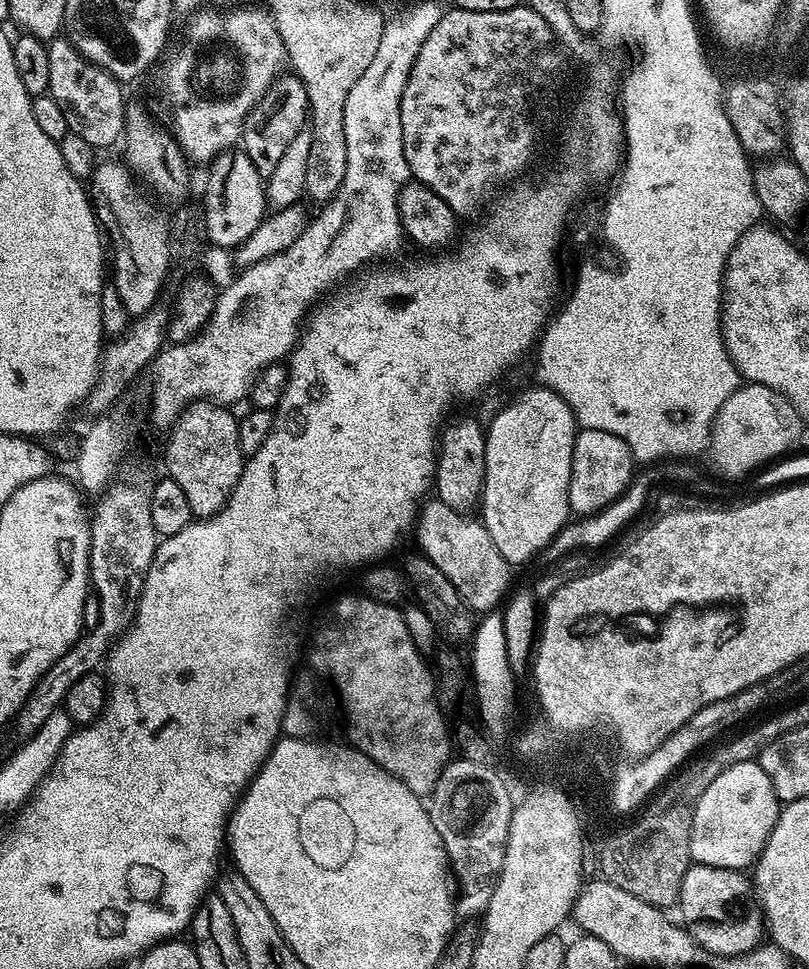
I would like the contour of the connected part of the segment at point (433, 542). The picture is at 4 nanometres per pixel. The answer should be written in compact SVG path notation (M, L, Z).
M439 498L431 500L423 505L416 523L419 549L446 575L472 611L478 614L493 611L497 603L505 599L510 566L498 553L494 540L481 521L474 521L473 517L451 510Z

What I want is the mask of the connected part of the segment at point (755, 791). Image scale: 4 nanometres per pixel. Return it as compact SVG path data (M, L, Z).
M756 760L738 762L714 782L703 785L700 797L692 808L690 854L697 864L715 868L738 868L755 865L782 811L782 802L774 794L766 770Z

